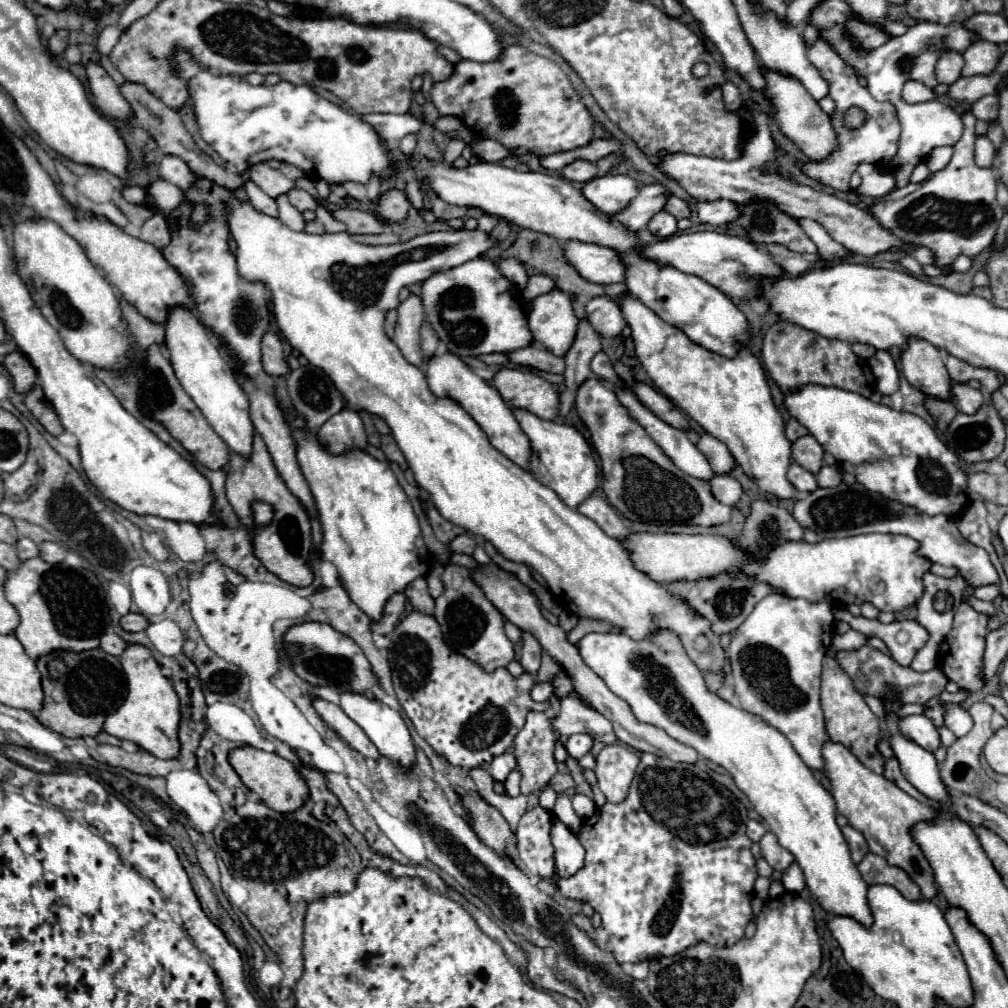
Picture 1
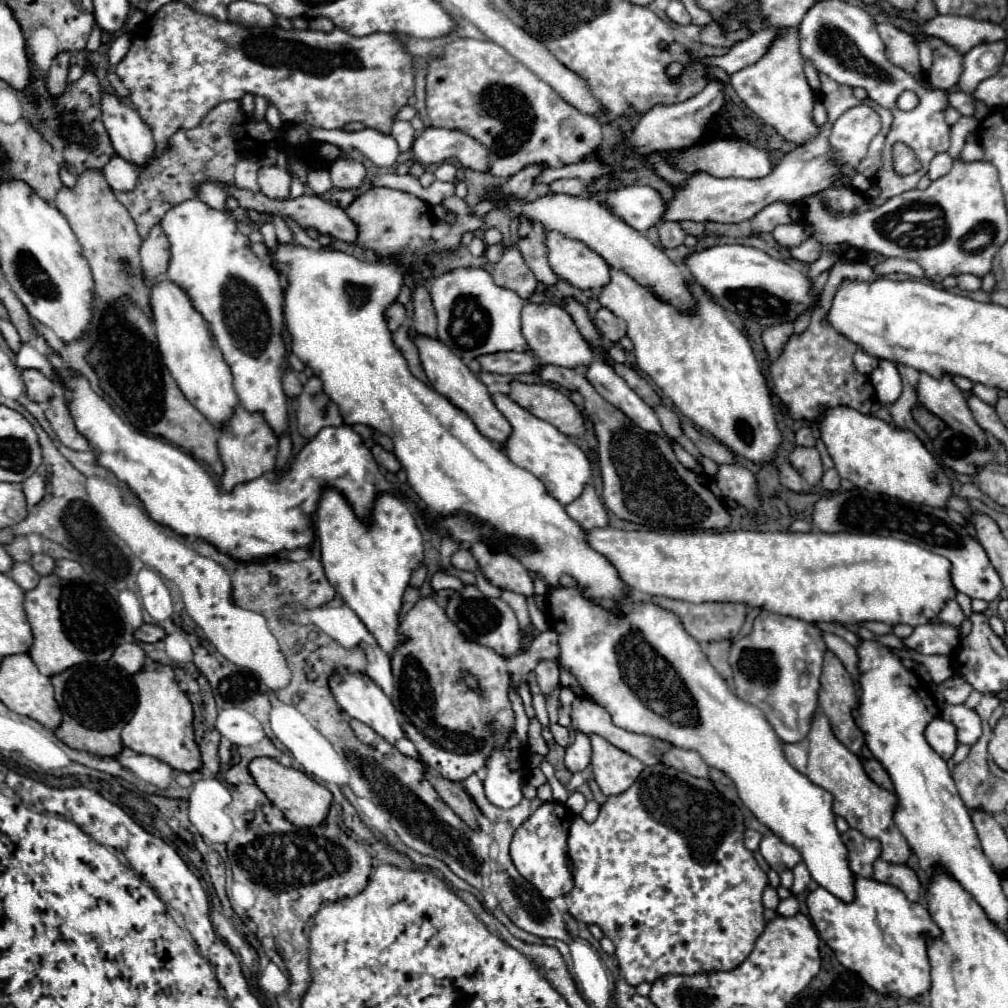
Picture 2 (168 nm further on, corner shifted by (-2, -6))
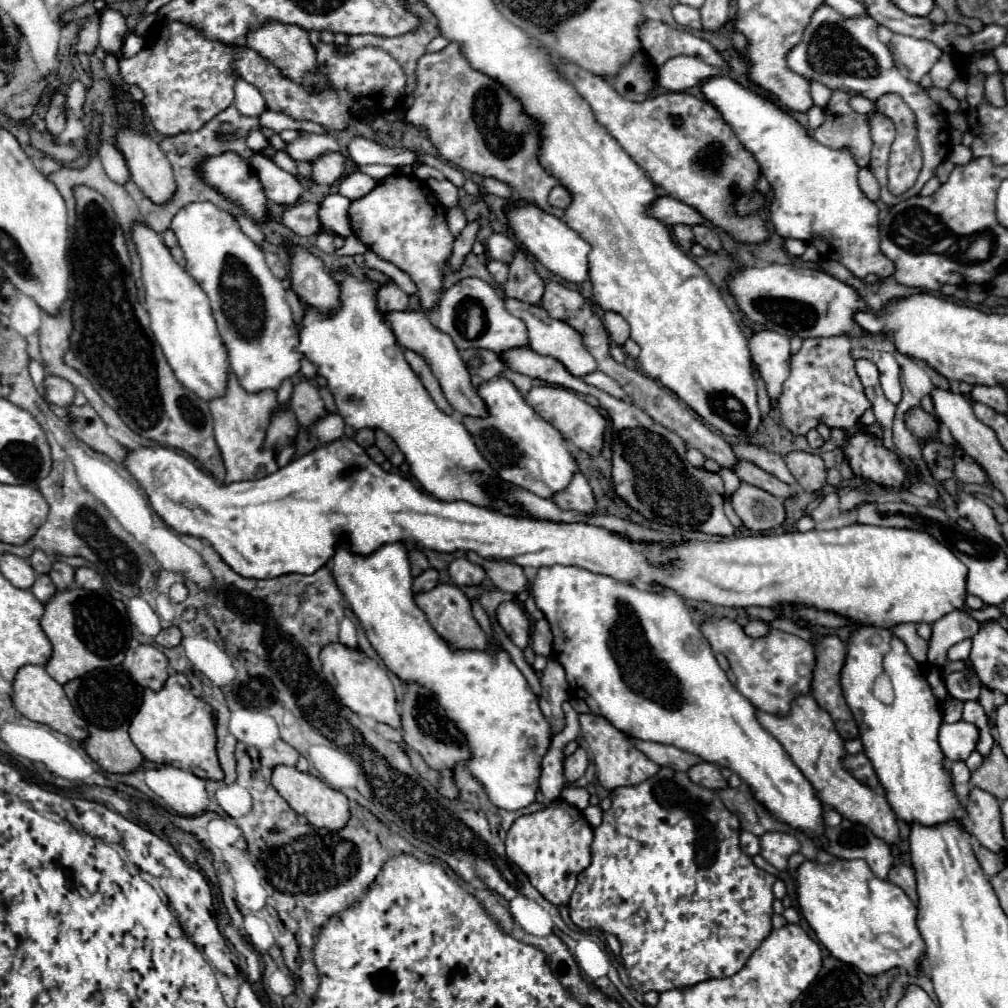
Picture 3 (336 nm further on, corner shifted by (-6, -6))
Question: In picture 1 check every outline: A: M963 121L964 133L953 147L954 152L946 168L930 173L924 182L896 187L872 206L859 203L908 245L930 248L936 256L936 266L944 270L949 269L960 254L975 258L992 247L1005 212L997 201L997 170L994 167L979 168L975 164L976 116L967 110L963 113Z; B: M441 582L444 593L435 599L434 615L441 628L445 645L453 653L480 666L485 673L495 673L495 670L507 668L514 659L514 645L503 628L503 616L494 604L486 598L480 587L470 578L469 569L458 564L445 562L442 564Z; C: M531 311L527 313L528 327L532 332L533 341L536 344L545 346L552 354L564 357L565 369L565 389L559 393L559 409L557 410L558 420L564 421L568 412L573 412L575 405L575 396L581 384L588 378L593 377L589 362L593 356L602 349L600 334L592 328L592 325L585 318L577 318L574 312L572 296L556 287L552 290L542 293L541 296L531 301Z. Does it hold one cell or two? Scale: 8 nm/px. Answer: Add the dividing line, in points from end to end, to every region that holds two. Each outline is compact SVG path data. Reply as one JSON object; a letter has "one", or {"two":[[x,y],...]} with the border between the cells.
{"A":"one","B":"one","C":{"two":[[579,319],[575,335],[564,356]]}}

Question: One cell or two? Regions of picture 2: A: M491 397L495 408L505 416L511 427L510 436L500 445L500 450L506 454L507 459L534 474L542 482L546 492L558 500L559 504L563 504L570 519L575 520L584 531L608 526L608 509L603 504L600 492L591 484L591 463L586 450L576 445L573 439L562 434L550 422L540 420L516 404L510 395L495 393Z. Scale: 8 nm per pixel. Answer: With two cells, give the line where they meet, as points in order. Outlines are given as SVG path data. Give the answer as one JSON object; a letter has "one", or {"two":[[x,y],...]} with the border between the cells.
{"A":{"two":[[590,483],[572,501],[564,506]]}}

